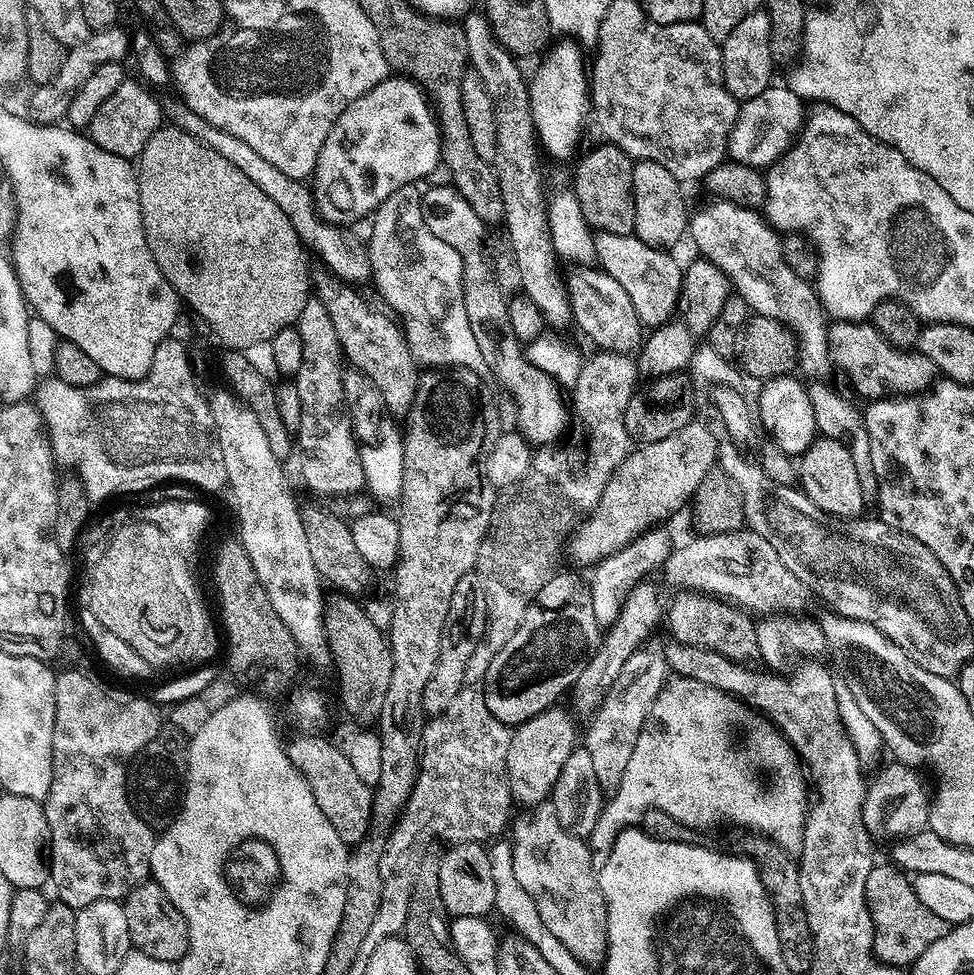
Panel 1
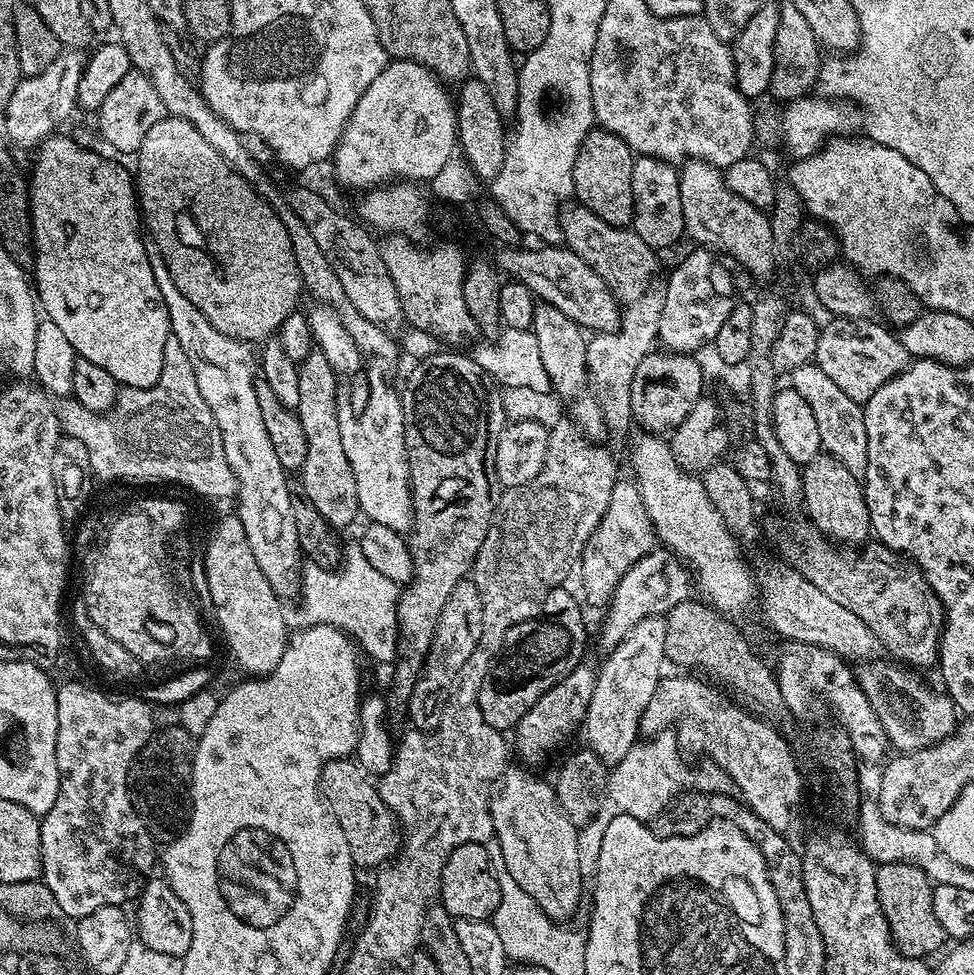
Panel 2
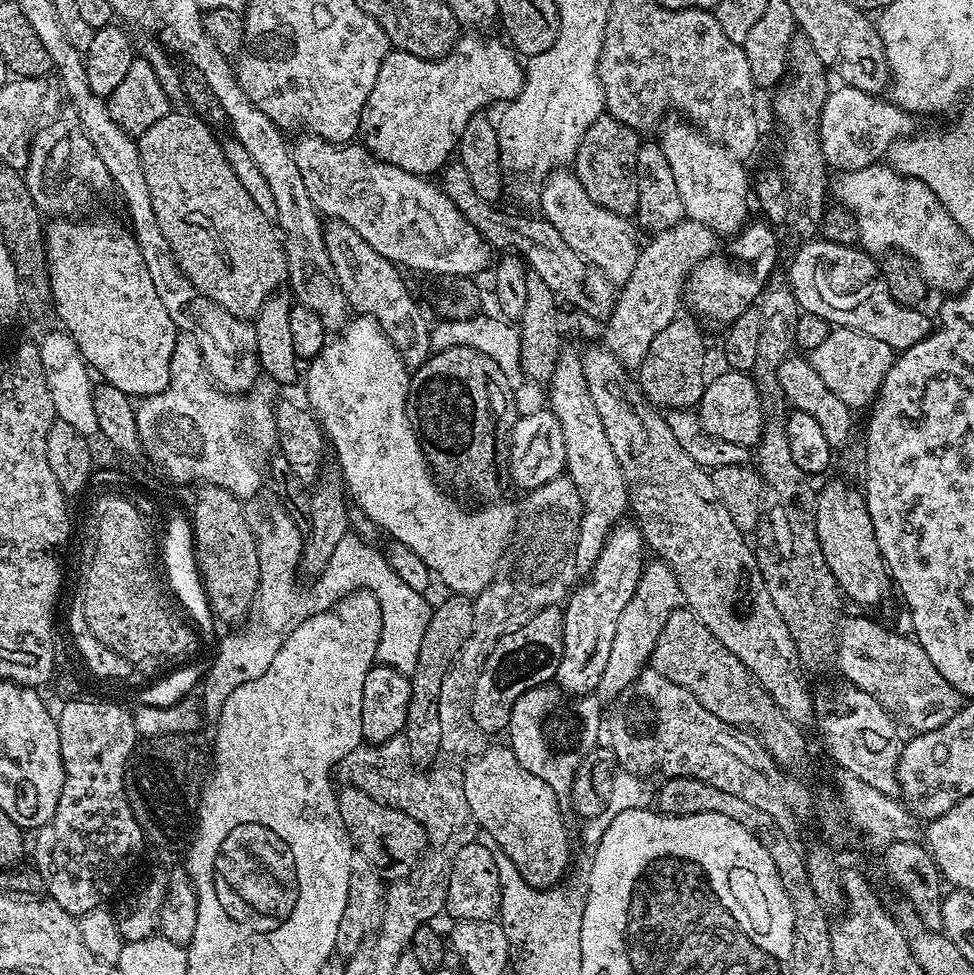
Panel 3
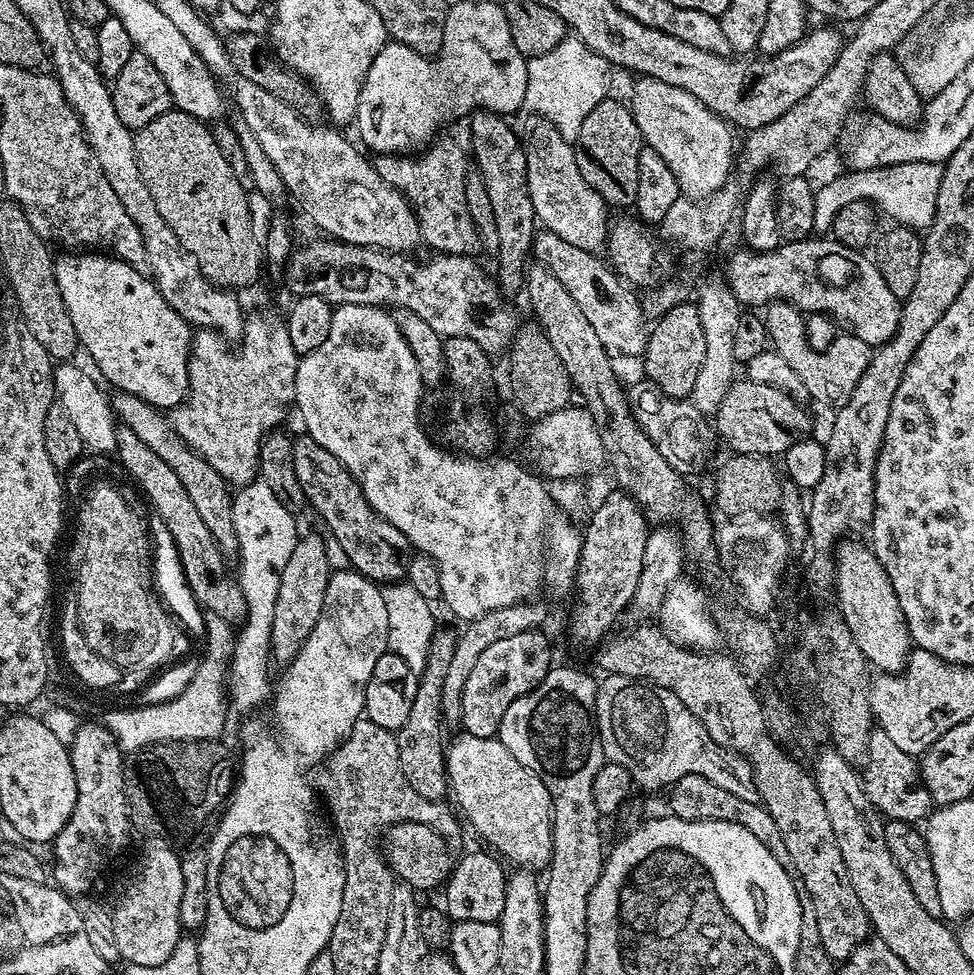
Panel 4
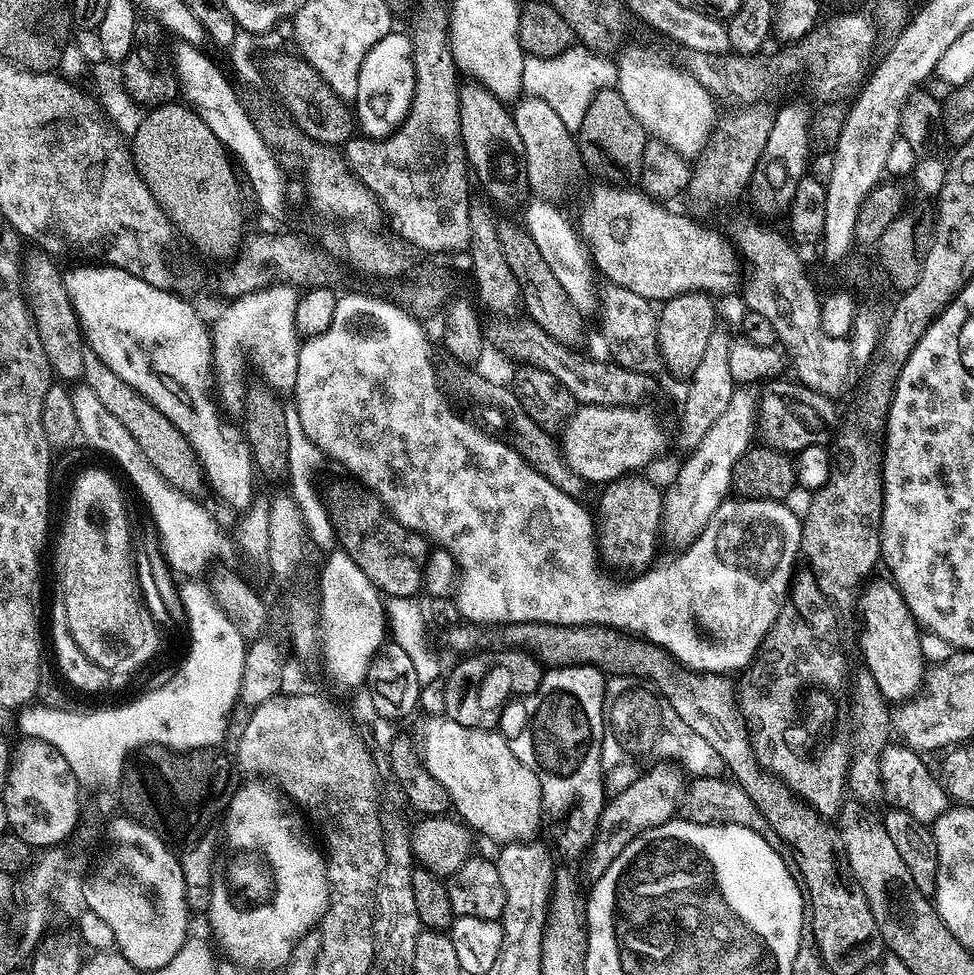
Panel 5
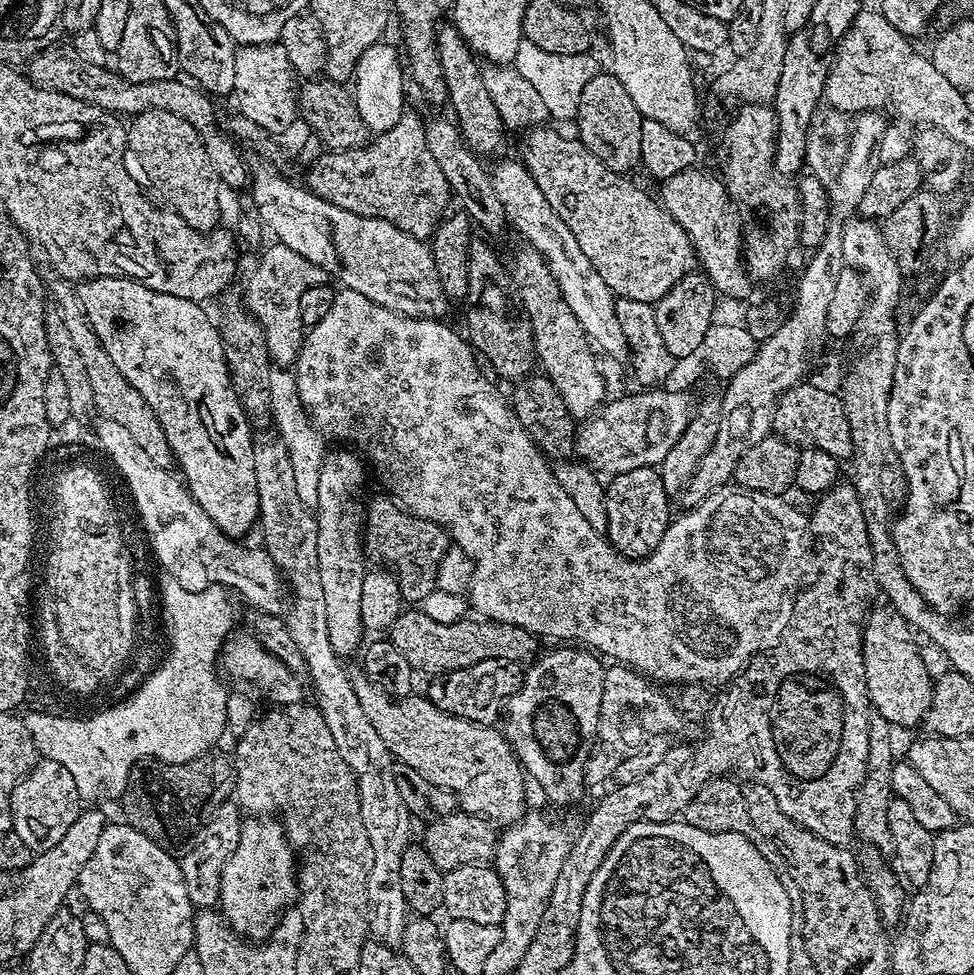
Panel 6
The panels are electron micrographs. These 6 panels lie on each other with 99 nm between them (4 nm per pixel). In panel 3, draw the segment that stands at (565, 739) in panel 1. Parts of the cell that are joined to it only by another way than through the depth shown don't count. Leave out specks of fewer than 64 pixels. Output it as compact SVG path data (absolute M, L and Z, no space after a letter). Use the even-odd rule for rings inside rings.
M621 522L612 529L602 546L598 562L587 573L584 585L581 583L567 597L564 613L564 645L562 662L558 662L555 683L560 691L569 696L591 696L602 682L602 673L610 658L614 634L618 631L618 618L626 602L634 598L634 590L646 563L644 535L632 522Z

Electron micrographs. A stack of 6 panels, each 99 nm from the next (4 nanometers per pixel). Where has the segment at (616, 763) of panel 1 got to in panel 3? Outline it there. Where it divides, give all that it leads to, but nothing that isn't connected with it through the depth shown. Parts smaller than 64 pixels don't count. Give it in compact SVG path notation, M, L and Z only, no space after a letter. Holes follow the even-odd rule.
M659 558L653 561L653 564L652 561L645 563L638 586L634 590L634 598L626 602L626 607L618 618L618 631L614 634L610 658L606 662L606 670L602 673L598 689L599 695L605 701L608 699L608 702L615 701L649 667L658 634L662 634L662 626L666 626L666 618L670 618L672 611L682 604L678 578L674 578L670 566Z

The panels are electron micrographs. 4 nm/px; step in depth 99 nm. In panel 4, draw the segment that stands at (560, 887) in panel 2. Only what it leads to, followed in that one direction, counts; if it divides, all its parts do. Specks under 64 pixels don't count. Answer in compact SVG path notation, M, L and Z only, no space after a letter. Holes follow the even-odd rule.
M460 734L456 741L446 748L448 765L448 783L451 795L456 795L455 807L462 813L463 819L476 827L476 832L505 861L513 860L513 865L529 870L547 869L552 861L552 799L538 774L526 770L499 738L474 738Z

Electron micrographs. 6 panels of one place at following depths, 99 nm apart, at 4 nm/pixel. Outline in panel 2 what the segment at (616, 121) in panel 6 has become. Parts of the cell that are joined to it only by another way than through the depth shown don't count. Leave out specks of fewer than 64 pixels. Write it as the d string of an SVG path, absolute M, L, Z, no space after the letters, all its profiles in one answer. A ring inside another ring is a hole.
M596 126L580 143L580 149L574 162L572 191L575 199L583 207L598 214L602 222L615 228L628 228L634 218L633 159L632 148L626 146L626 142L618 138L618 134L607 132L605 128Z

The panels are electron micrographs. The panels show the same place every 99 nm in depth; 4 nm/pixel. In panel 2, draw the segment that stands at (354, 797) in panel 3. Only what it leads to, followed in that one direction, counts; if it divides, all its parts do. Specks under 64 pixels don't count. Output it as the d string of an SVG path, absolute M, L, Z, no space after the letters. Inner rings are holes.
M345 758L343 760L328 760L320 772L320 794L325 804L331 808L338 826L342 826L342 834L346 834L346 842L352 851L352 863L357 869L372 868L379 869L387 865L400 855L402 847L402 829L396 819L396 815L386 806L386 802L380 797L380 789L375 783L368 780L363 768L355 759Z

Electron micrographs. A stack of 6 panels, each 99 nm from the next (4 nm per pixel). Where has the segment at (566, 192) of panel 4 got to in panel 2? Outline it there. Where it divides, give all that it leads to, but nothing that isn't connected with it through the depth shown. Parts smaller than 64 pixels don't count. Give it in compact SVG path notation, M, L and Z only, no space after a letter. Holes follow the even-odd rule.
M565 207L560 214L560 229L564 231L563 241L590 265L617 293L632 292L633 297L649 291L652 275L656 272L657 253L642 238L628 228L615 228L598 218L589 208Z

